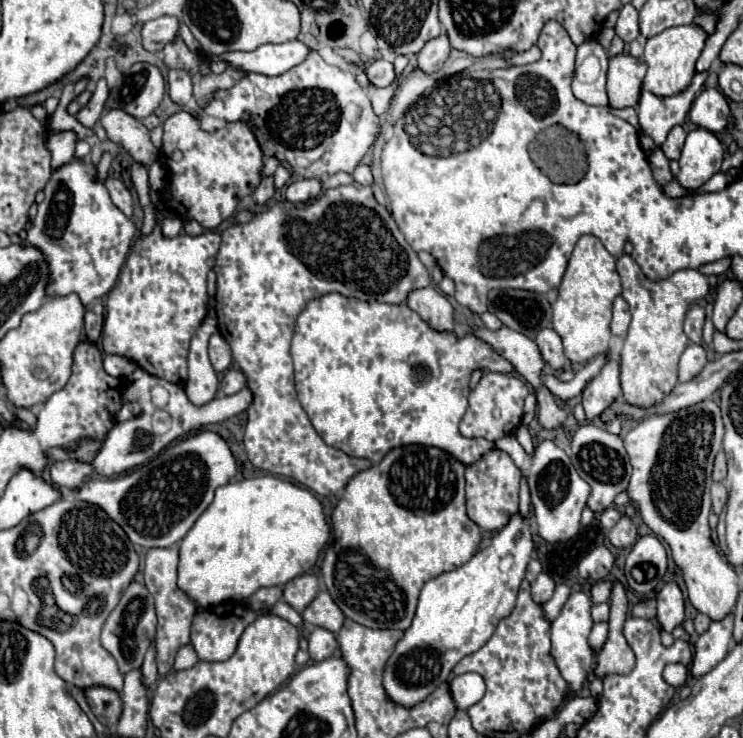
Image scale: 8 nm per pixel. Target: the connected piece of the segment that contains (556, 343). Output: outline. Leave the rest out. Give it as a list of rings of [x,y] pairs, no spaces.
[[[542,329],[536,337],[536,343],[540,347],[540,353],[544,357],[544,361],[552,367],[552,369],[564,369],[568,365],[568,359],[564,355],[562,349],[562,339],[554,329]]]

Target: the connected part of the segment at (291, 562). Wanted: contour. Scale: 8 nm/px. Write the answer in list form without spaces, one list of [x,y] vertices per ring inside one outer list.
[[[274,475],[232,481],[216,489],[210,507],[198,517],[194,527],[180,543],[178,587],[200,607],[214,607],[224,601],[240,601],[254,595],[260,587],[286,585],[306,573],[318,561],[322,547],[330,537],[320,501],[308,491]]]

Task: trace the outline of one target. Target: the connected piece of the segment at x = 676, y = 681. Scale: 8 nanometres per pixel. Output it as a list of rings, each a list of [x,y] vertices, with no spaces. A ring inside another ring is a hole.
[[[670,663],[664,667],[664,681],[672,687],[682,687],[688,679],[688,669],[686,665],[680,663]]]

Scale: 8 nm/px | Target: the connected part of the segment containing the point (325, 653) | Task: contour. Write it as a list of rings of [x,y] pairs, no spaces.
[[[316,627],[310,633],[308,645],[310,645],[308,647],[308,653],[310,653],[312,661],[324,661],[324,659],[328,659],[328,657],[334,655],[334,651],[338,647],[338,641],[336,641],[334,633],[330,633],[328,629]]]

